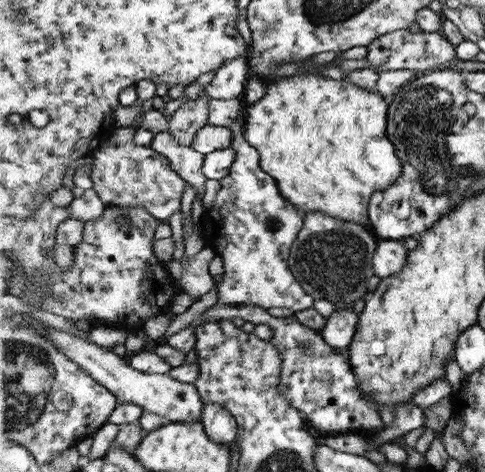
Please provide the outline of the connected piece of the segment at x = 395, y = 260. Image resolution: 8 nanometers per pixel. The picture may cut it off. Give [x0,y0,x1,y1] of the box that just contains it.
[373,239,408,280]

